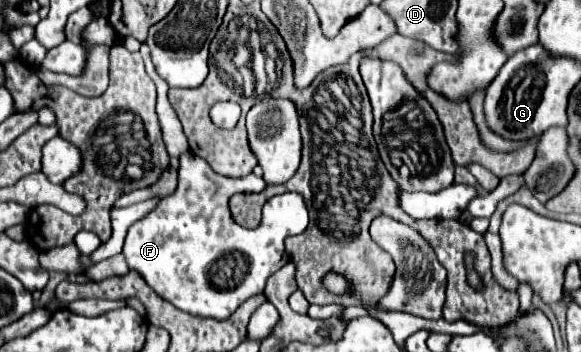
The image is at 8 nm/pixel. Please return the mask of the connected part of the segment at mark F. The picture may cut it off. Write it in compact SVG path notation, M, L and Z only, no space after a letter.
M185 152L179 156L179 184L177 190L159 200L159 204L141 220L137 220L133 226L129 226L123 246L123 256L127 260L127 266L143 276L143 280L165 300L169 300L173 306L177 306L183 312L189 312L193 316L201 318L215 318L223 320L229 318L247 298L263 292L267 278L277 272L281 266L289 262L289 256L285 254L283 242L291 234L301 234L307 224L307 208L303 204L303 198L297 194L295 198L295 220L269 224L269 226L257 226L255 230L243 228L233 222L229 214L229 198L235 192L259 192L265 188L263 178L255 174L247 174L243 178L227 178L217 174L203 158L199 158L193 152Z

